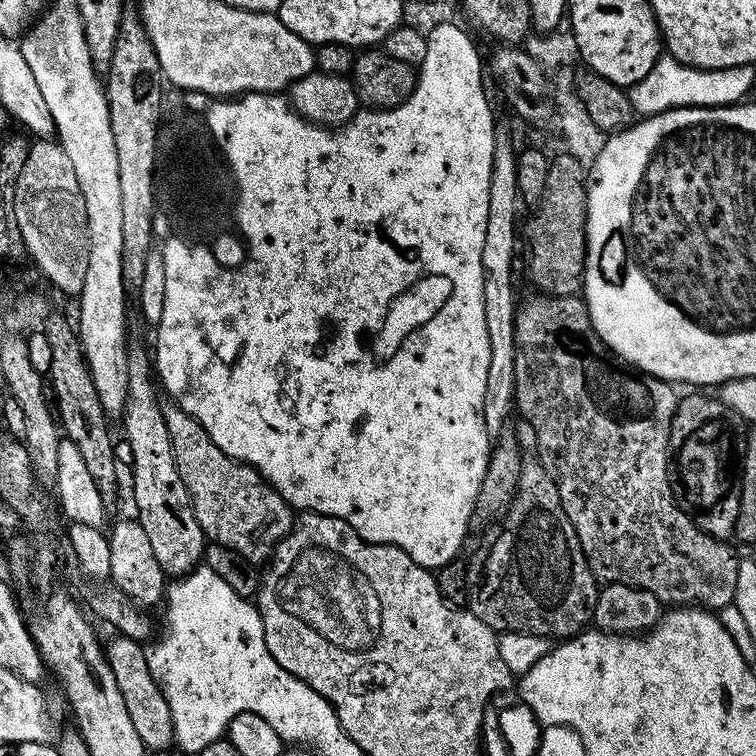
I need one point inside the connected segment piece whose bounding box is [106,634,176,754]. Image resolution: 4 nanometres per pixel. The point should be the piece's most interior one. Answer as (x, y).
(151, 713)

